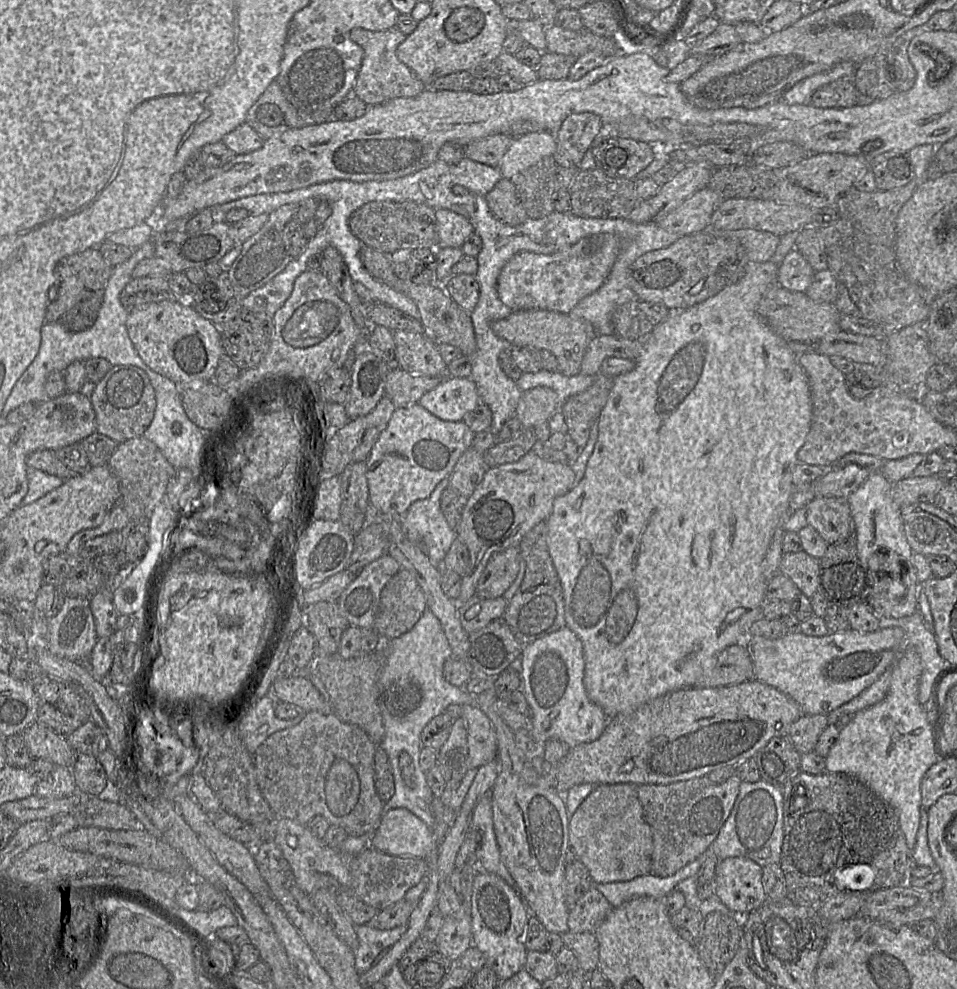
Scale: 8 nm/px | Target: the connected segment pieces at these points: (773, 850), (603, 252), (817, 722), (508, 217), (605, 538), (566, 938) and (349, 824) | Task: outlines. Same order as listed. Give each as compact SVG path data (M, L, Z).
M763 779L755 783L742 781L730 815L710 845L719 862L729 857L747 857L762 867L774 863L780 864L784 838L783 808L782 787Z
M599 233L582 238L571 247L553 254L516 253L498 276L499 298L513 311L539 309L569 314L581 299L605 282L621 245L621 240L614 234Z
M803 715L789 728L788 736L800 754L815 749L820 734L828 725L827 715Z
M502 177L486 195L486 201L491 214L505 225L518 226L528 219L510 179Z
M772 261L749 262L746 273L737 283L725 287L715 296L699 304L681 311L671 312L666 320L655 327L653 331L643 339L644 353L636 360L635 368L628 373L613 378L613 387L598 417L598 439L586 465L584 477L581 479L580 483L573 487L568 493L558 496L554 500L553 510L547 518L547 543L549 554L563 590L566 626L579 637L583 644L585 663L583 684L590 701L599 706L608 718L612 718L619 714L631 713L645 703L667 693L682 688L695 687L698 678L703 674L704 670L709 667L710 660L731 645L745 643L751 625L759 617L762 617L762 608L766 602L768 585L768 579L765 578L763 573L763 562L776 529L782 525L782 521L787 520L786 516L789 513L789 500L794 490L793 470L799 462L797 453L806 441L806 436L811 428L813 415L809 379L798 362L798 355L793 352L786 340L778 336L766 324L757 312L757 307L761 298L772 285L777 283L778 268L779 265Z
M567 931L561 935L564 947L573 951L579 962L579 971L588 972L598 969L599 943L593 932L572 933Z
M307 712L297 725L273 733L257 748L253 755L255 778L263 797L276 818L287 818L299 824L307 825L314 817L322 816L330 825L343 828L349 836L372 836L380 825L385 805L380 799L375 785L374 755L378 745L360 727L343 722L335 713Z

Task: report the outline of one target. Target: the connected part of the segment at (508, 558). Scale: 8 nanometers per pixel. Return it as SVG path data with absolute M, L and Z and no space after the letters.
M517 546L493 555L478 581L475 594L485 599L504 595L517 577L520 557Z

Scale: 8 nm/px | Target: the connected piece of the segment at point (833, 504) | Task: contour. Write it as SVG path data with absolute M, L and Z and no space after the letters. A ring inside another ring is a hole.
M817 497L806 505L807 525L813 527L828 545L851 535L851 518L848 498Z

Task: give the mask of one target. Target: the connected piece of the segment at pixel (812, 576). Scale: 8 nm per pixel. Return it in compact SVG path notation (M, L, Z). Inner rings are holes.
M804 550L785 553L779 565L779 572L788 576L806 597L812 598L819 592L820 561Z

